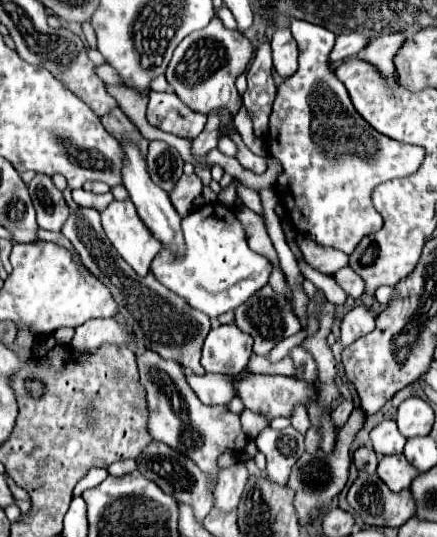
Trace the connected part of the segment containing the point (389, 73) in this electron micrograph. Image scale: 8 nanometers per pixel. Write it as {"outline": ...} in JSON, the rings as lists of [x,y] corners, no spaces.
{"outline":[[[395,33],[395,35],[385,35],[385,37],[375,37],[367,43],[367,47],[359,53],[363,61],[371,61],[371,65],[387,79],[391,81],[395,75],[393,67],[393,55],[397,53],[397,47],[401,47],[401,41],[405,39],[405,33]]]}

